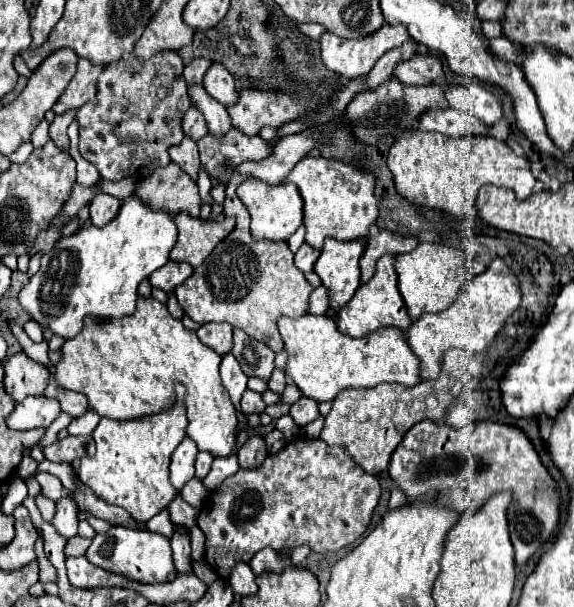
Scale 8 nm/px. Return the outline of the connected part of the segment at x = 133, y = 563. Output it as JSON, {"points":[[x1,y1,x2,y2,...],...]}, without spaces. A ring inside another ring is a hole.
{"points":[[112,527,106,533,100,533,92,539,90,547,86,549,86,559,94,563,94,567,104,567,104,571,122,575,130,581,138,583,164,583,174,571,174,561,172,561,172,549,170,541,164,539,158,533,150,531,138,531,130,527]]}

